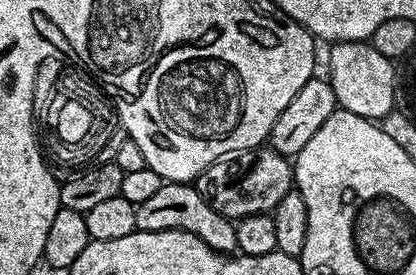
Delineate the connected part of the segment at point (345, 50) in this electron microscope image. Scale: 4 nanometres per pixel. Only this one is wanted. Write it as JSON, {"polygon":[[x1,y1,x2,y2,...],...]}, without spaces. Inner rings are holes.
{"polygon":[[340,42,331,47,330,73,328,79,336,94,338,108,351,112,365,120,382,121,390,112,395,111,394,104,394,68,395,61,384,58,369,42]]}

